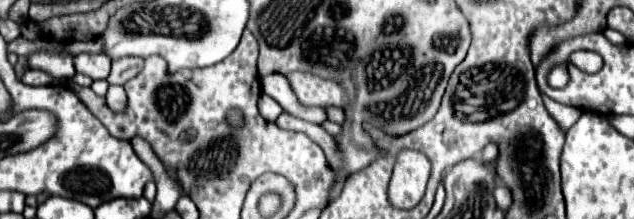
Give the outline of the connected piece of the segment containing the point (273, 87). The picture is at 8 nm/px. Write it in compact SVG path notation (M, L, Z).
M271 74L271 76L265 76L261 78L261 88L267 96L271 96L281 108L283 112L295 116L295 118L301 118L301 120L307 120L307 122L315 122L315 124L321 124L327 120L325 112L321 108L311 108L311 106L303 106L299 104L295 92L291 90L291 84L285 76L281 74Z

